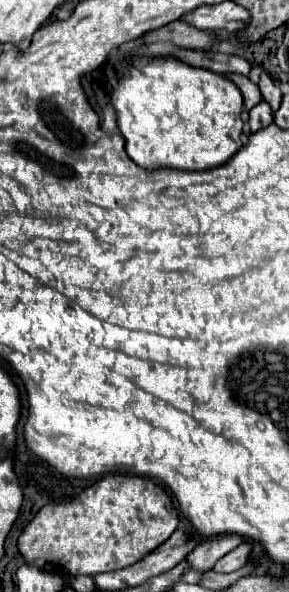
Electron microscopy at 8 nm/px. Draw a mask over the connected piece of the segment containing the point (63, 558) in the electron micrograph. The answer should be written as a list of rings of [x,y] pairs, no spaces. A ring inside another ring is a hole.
[[[108,474],[90,488],[86,488],[72,502],[64,504],[46,504],[36,518],[22,530],[18,538],[18,550],[28,564],[34,564],[42,570],[50,570],[62,576],[96,576],[102,572],[120,570],[138,562],[140,556],[150,554],[162,542],[166,542],[180,522],[178,510],[172,504],[170,492],[148,478],[126,476],[126,474]]]

